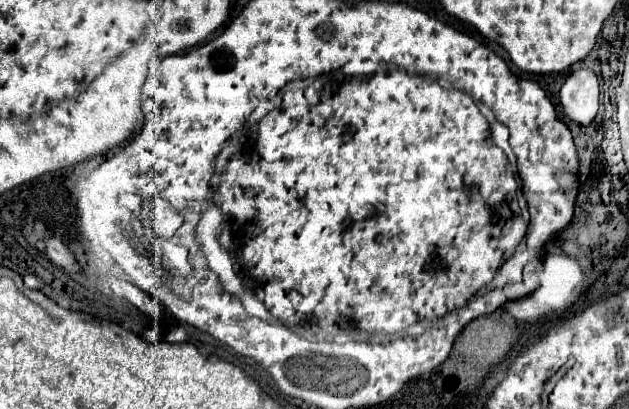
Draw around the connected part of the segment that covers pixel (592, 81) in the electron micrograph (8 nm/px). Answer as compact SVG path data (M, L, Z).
M575 70L563 84L559 98L565 106L565 114L579 126L589 126L599 108L599 78L593 70Z

